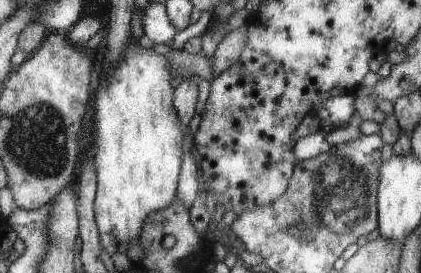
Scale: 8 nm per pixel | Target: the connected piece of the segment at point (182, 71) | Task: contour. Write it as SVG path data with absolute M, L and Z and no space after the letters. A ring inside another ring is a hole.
M183 49L168 52L165 57L166 60L169 60L170 72L174 72L174 76L177 79L197 75L211 82L215 77L214 70L212 70L212 56L204 52L193 55Z

